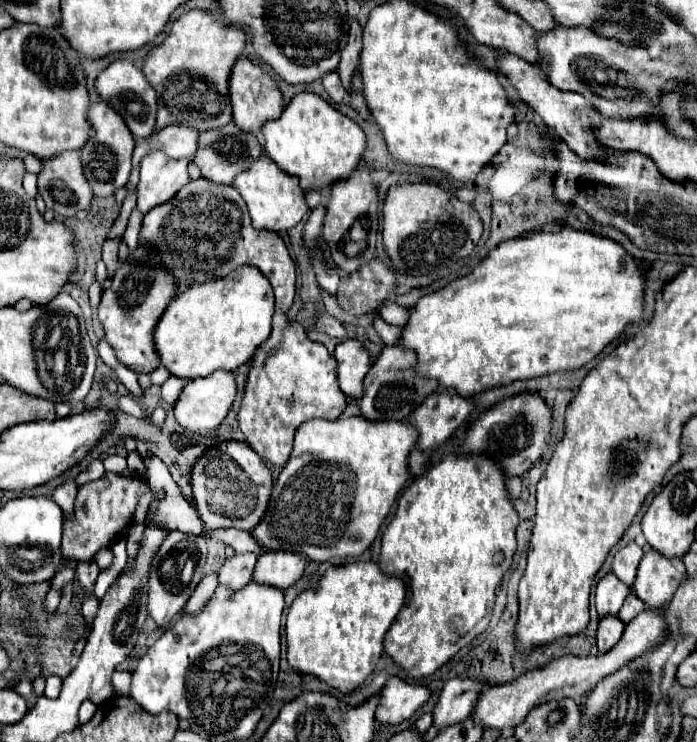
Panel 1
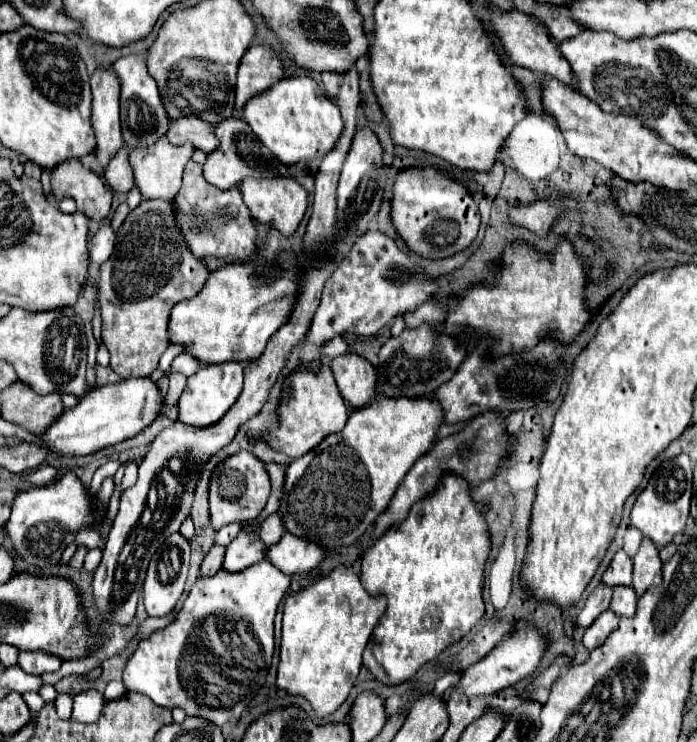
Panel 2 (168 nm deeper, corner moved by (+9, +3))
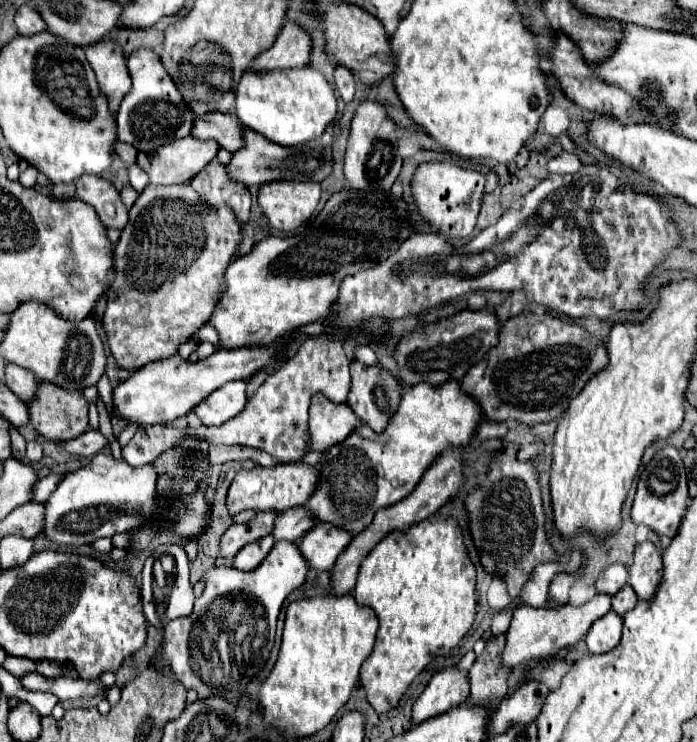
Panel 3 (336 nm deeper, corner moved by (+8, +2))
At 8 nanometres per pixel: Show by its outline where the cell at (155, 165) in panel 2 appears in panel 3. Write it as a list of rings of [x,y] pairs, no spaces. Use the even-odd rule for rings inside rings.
[[[192,136],[174,140],[150,154],[138,154],[138,166],[150,178],[150,184],[186,184],[210,160],[214,160],[218,144],[214,140],[194,140]]]

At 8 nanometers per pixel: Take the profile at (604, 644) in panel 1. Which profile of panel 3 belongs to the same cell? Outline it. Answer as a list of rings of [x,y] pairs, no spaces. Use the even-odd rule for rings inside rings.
[[[608,612],[606,616],[598,618],[590,632],[586,634],[586,646],[590,654],[604,654],[610,652],[622,636],[622,618],[616,612]]]

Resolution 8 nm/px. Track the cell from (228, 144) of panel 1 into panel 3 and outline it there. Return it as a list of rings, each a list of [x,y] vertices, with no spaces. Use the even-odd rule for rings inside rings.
[[[244,128],[244,146],[232,154],[232,160],[226,164],[230,180],[240,182],[244,186],[262,186],[264,182],[274,180],[298,180],[298,182],[320,182],[332,170],[332,148],[314,140],[314,144],[306,144],[306,148],[278,148],[278,144],[270,144],[270,140],[258,136],[258,132]]]

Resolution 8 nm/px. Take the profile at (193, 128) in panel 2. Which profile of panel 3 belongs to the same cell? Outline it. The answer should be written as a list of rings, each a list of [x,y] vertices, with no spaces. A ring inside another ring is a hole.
[[[208,112],[194,120],[192,136],[198,140],[216,140],[220,148],[236,152],[242,146],[244,124],[234,114]]]

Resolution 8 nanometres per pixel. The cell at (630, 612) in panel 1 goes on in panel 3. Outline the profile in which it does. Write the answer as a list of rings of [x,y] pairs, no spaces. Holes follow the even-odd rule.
[[[626,584],[626,588],[622,588],[618,594],[612,596],[612,610],[618,616],[624,616],[628,610],[632,610],[638,602],[638,596],[634,592],[634,588],[630,584]]]

